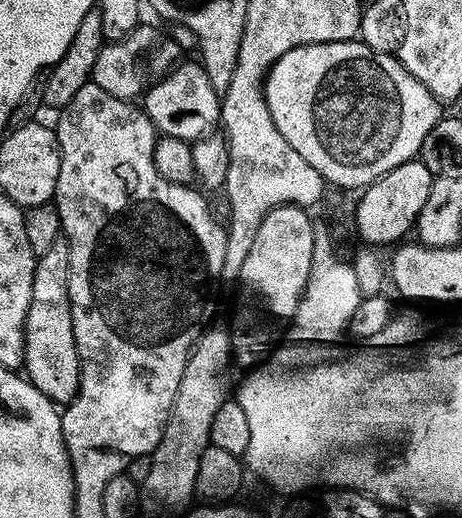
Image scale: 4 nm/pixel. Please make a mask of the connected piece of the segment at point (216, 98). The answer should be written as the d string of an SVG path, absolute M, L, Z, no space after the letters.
M181 62L172 73L155 81L143 93L144 113L152 120L160 136L182 138L186 141L201 140L203 136L217 131L220 124L221 93L214 90L206 74L203 63L188 64Z

